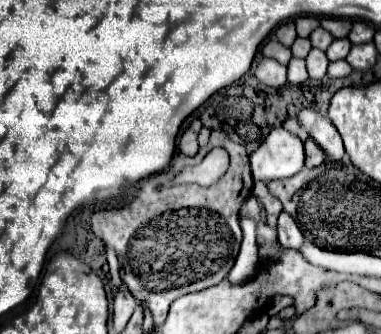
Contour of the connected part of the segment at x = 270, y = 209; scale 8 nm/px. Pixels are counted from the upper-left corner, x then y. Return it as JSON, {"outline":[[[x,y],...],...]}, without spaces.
{"outline":[[[254,183],[252,195],[258,197],[258,201],[264,205],[268,225],[276,225],[276,219],[278,219],[278,215],[280,215],[280,211],[282,211],[282,203],[266,189],[264,183]]]}

